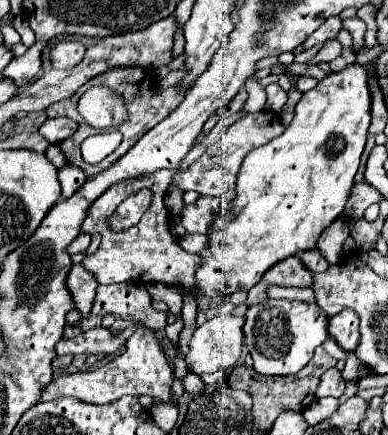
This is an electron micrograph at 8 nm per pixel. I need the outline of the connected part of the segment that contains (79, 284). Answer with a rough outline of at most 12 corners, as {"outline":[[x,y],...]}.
{"outline":[[82,264],[68,274],[68,290],[84,318],[92,310],[96,276]]}

